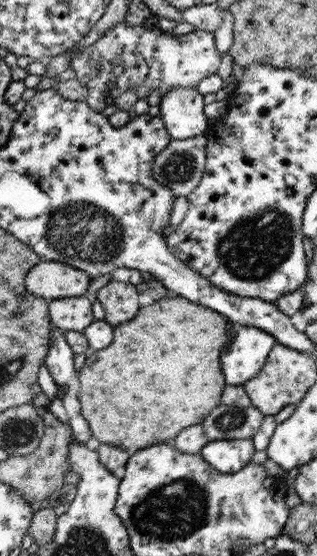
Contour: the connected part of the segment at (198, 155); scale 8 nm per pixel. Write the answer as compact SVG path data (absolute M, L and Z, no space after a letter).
M195 136L187 140L173 140L155 157L153 177L171 188L177 197L187 197L197 188L205 171L207 138Z

